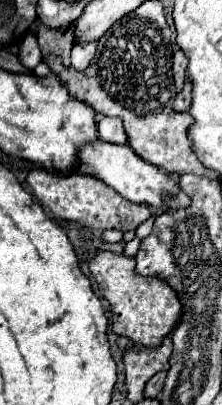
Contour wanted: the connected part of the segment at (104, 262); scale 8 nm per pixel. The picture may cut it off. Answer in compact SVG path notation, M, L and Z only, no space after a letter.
M99 252L91 262L89 270L97 280L99 292L109 302L111 330L115 334L127 336L141 346L159 346L161 340L177 326L181 302L177 294L159 278L143 278L135 272L135 260L123 254Z

